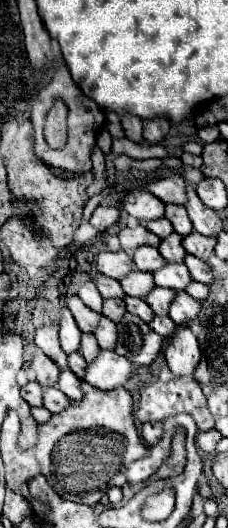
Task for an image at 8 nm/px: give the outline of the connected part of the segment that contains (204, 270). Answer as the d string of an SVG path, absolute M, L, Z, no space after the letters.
M188 253L184 257L184 263L186 263L186 267L188 267L194 281L200 281L200 283L206 283L206 285L212 283L212 269L210 269L210 265L206 261L200 261L198 257Z

